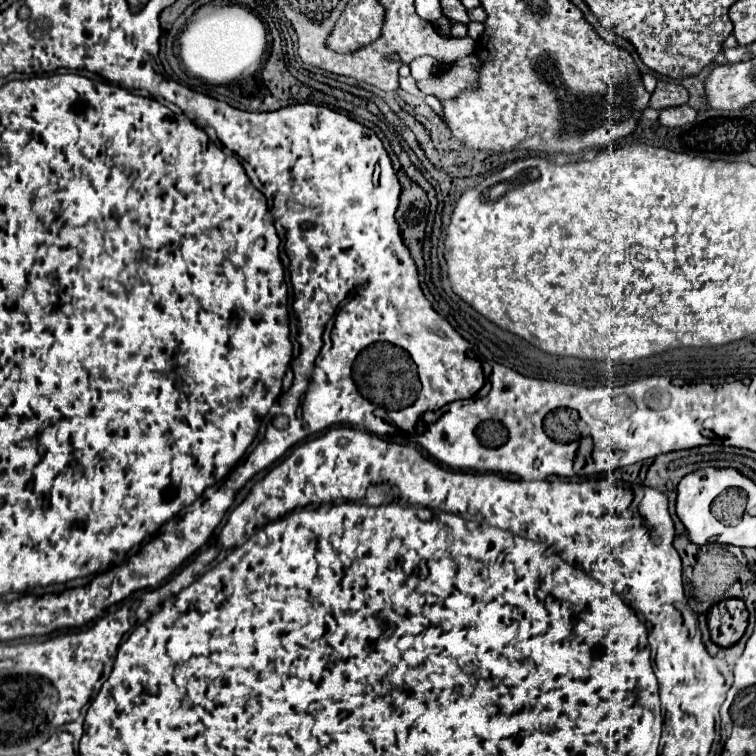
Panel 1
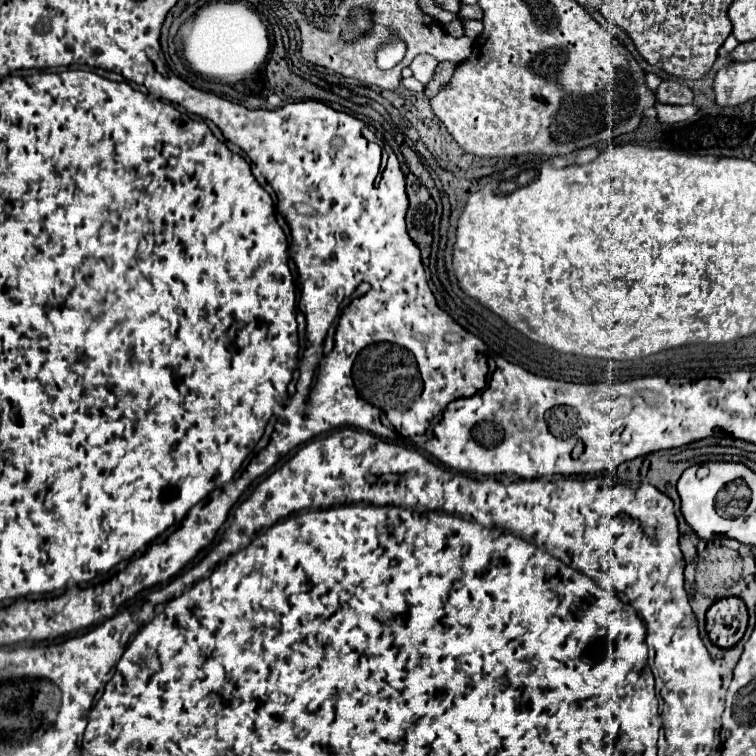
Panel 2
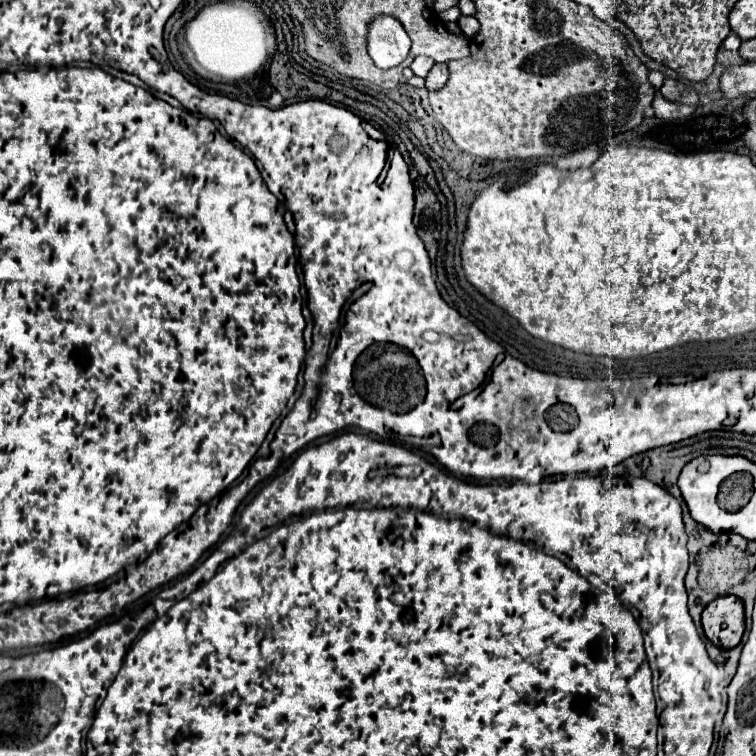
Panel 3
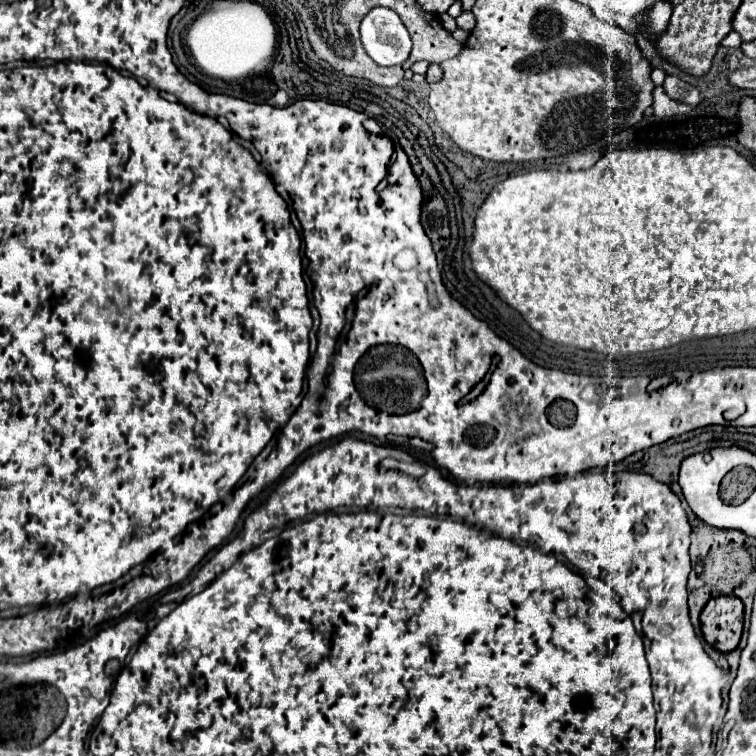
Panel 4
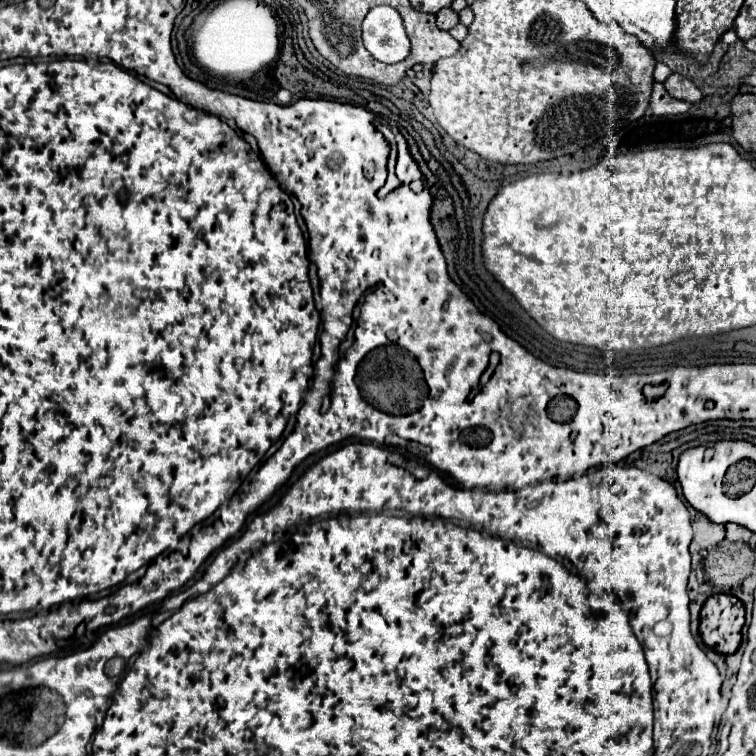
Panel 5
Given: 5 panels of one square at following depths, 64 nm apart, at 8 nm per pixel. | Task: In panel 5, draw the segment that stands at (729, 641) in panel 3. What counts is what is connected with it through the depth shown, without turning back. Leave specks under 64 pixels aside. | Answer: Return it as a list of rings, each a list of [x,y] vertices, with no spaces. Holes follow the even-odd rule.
[[[714,594],[702,606],[700,636],[702,642],[718,654],[726,656],[738,650],[744,624],[745,607],[736,596]]]

